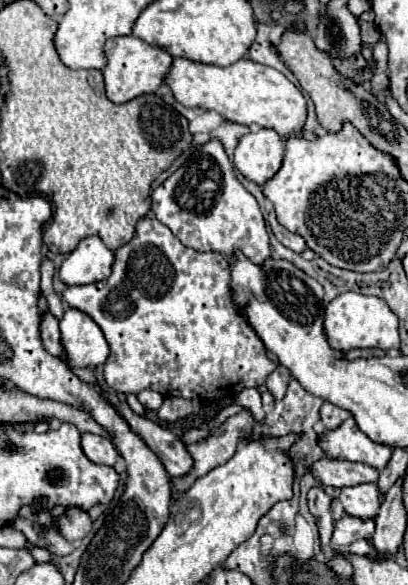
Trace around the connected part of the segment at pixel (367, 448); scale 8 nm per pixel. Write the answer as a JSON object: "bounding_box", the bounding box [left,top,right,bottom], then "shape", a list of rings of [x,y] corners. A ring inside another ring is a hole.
{"bounding_box":[322,417,392,469],"shape":[[[348,417],[338,429],[328,431],[322,437],[322,447],[330,459],[338,457],[346,461],[360,461],[376,469],[382,469],[392,455],[392,447],[374,443],[368,435],[364,435],[358,429],[352,417]]]}

